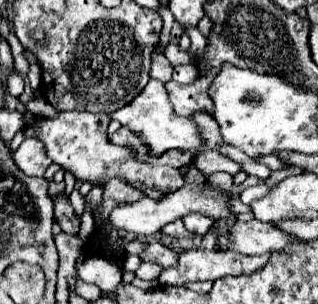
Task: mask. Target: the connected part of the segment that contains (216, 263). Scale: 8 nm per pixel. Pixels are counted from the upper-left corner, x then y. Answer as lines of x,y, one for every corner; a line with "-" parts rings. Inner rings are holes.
191,248
179,256
177,268
163,270
159,276
161,286
185,286
195,280
217,280
229,274
251,274
259,270
269,256
243,256
227,250
201,250

